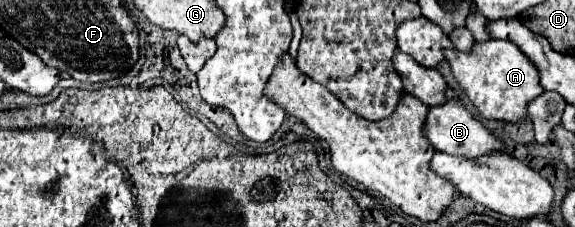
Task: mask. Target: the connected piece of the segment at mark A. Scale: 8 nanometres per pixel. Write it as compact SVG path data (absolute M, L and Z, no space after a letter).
M490 39L484 43L476 43L470 53L462 53L456 49L448 49L444 53L456 81L462 85L462 89L478 107L484 119L498 119L510 123L522 123L530 119L526 105L534 101L536 95L544 93L544 87L540 85L536 65L514 43Z

